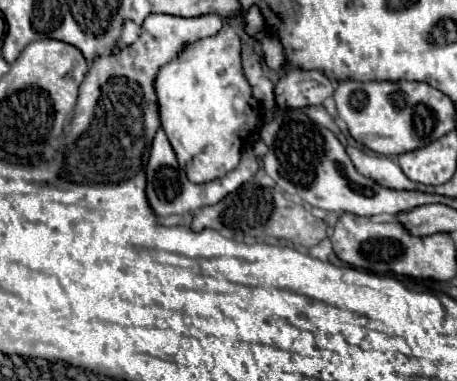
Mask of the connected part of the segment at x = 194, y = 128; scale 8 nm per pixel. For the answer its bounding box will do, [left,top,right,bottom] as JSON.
[154,23,264,183]

